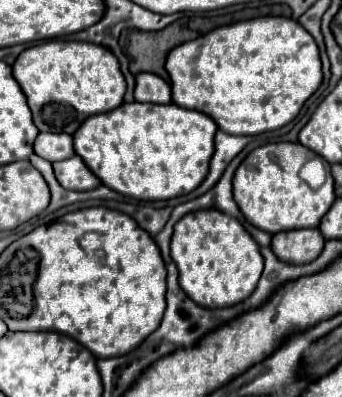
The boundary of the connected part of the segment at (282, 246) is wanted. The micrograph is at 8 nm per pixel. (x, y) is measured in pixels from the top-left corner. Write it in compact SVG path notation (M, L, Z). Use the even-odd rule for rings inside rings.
M295 229L273 235L273 251L281 261L289 263L309 263L319 257L323 251L325 239L321 239L321 231L317 229Z

